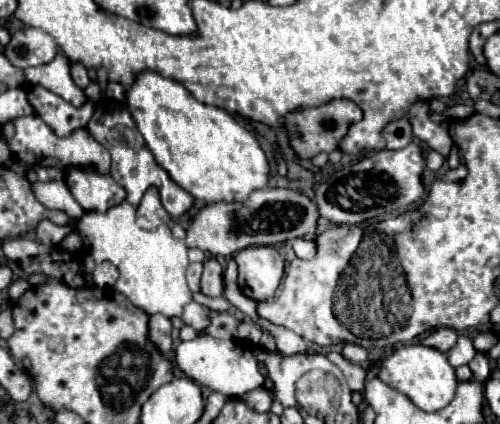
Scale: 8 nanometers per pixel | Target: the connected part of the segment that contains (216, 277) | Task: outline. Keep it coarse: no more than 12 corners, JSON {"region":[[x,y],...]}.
{"region":[[215,258],[205,260],[201,292],[223,294],[223,268]]}

